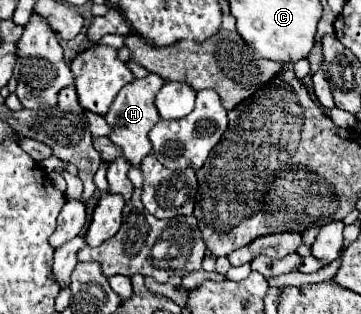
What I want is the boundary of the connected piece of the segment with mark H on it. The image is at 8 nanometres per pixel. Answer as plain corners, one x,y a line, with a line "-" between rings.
149,73
143,79
135,79
133,83
125,85
119,91
119,95
115,97
109,113
105,115
107,123
113,127
113,133
109,135
109,139
121,149
121,157
125,157
125,161
129,161
131,167
139,167
139,163
143,161
143,157
151,151
151,143
149,143
147,133
161,119
153,101
155,101
155,93
163,85
165,85
165,81
161,77
157,77
157,73

